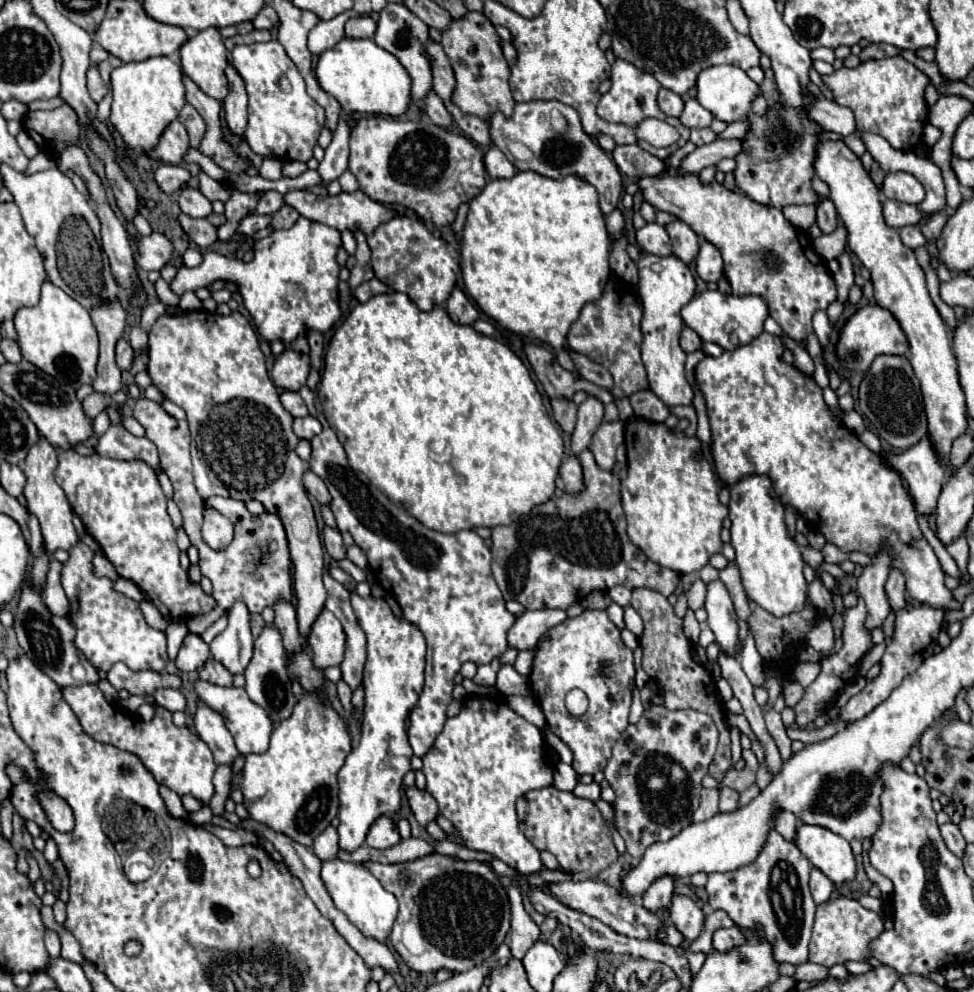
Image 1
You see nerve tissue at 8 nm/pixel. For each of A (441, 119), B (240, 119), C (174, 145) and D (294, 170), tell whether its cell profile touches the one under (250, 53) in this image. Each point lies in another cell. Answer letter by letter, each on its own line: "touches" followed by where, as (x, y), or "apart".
A: apart
B: touches (246, 95)
C: apart
D: touches (295, 160)

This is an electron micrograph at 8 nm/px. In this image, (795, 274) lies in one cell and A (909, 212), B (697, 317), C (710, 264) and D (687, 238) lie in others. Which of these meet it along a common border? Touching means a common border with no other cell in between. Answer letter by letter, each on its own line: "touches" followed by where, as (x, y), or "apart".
A: apart
B: touches (759, 296)
C: touches (717, 250)
D: touches (690, 228)

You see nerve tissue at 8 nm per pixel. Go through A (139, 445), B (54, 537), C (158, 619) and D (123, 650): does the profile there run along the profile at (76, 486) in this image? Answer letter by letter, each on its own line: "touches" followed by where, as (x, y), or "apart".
A: touches (128, 460)
B: touches (61, 486)
C: touches (157, 609)
D: touches (81, 522)

